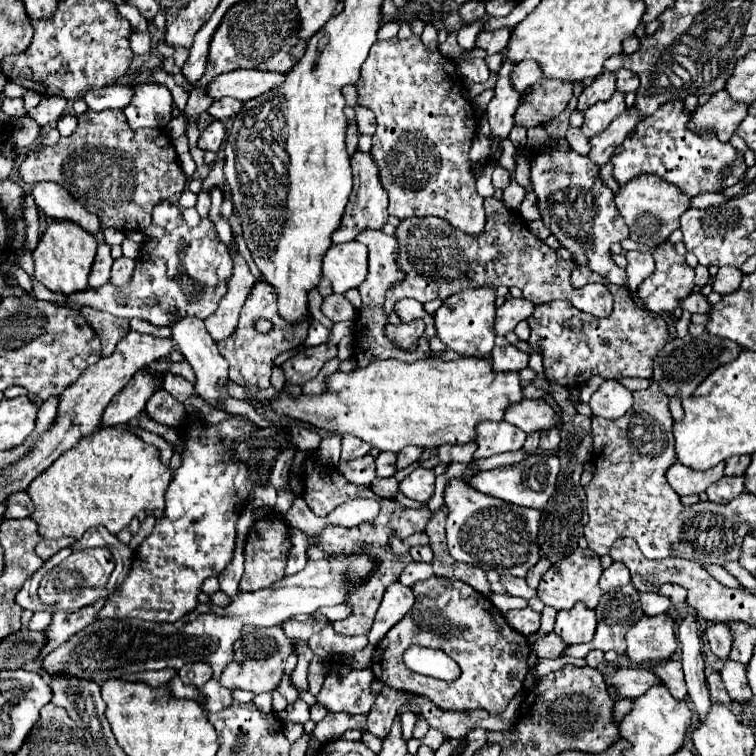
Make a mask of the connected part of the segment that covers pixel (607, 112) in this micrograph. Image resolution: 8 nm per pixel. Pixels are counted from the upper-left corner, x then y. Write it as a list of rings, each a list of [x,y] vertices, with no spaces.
[[[616,90],[610,100],[598,102],[586,110],[586,118],[582,124],[582,132],[586,138],[592,138],[598,132],[602,132],[606,128],[606,124],[610,124],[610,120],[614,120],[614,116],[618,116],[618,112],[626,110],[624,96],[626,96],[624,92]]]

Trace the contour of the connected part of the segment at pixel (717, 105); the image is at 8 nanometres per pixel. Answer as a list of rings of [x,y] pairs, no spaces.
[[[720,90],[706,104],[700,104],[696,108],[696,112],[692,114],[690,128],[700,132],[714,130],[722,142],[728,142],[746,114],[748,114],[748,104],[736,102],[730,98],[728,92]]]

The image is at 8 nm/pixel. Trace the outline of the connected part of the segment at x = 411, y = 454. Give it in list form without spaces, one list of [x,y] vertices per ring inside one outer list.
[[[406,446],[404,450],[400,450],[398,452],[398,470],[408,468],[410,464],[418,462],[422,458],[422,452],[424,452],[422,448],[414,448],[414,446]]]

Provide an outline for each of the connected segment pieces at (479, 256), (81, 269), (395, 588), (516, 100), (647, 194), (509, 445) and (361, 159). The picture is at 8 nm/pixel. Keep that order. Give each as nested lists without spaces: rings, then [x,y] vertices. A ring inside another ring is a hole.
[[[486,198],[486,228],[490,232],[482,232],[478,236],[470,236],[450,228],[446,220],[438,218],[406,218],[400,222],[396,230],[396,238],[400,244],[398,264],[406,272],[406,280],[402,284],[394,284],[394,288],[386,294],[384,312],[390,314],[394,304],[402,298],[414,298],[418,302],[430,300],[446,300],[450,294],[480,288],[480,286],[516,286],[522,290],[524,298],[534,306],[548,304],[558,298],[566,298],[578,304],[578,310],[588,312],[592,316],[610,316],[612,304],[598,304],[606,300],[598,300],[598,292],[590,292],[588,288],[574,290],[570,284],[570,274],[576,268],[576,262],[562,260],[556,252],[546,246],[540,238],[536,238],[522,218],[508,210],[502,200]]]
[[[70,220],[52,222],[40,236],[36,250],[32,252],[34,258],[34,278],[42,282],[52,292],[74,294],[88,286],[88,274],[92,268],[92,260],[96,256],[98,242],[94,236],[86,234],[78,224]]]
[[[400,582],[390,584],[390,588],[386,588],[386,594],[378,608],[374,626],[368,634],[370,644],[376,646],[378,640],[382,640],[384,634],[406,616],[406,612],[412,608],[412,604],[414,604],[414,594],[408,586],[402,586]]]
[[[502,64],[498,72],[498,82],[496,82],[496,94],[490,100],[486,114],[488,114],[488,124],[490,124],[490,136],[498,138],[500,142],[508,138],[512,126],[514,126],[514,112],[520,104],[520,94],[514,92],[510,84],[510,68],[514,64]]]
[[[640,176],[640,180],[632,180],[626,188],[620,188],[614,198],[616,208],[630,230],[630,240],[646,246],[666,242],[668,236],[680,228],[680,216],[690,208],[690,200],[692,198],[686,192],[666,180],[658,180],[658,176]]]
[[[480,422],[476,438],[478,450],[474,452],[474,460],[520,450],[524,440],[526,434],[508,422]]]
[[[356,150],[354,156],[350,158],[352,162],[352,172],[354,172],[354,190],[350,194],[350,202],[346,206],[342,224],[338,232],[332,236],[334,244],[340,242],[352,242],[360,232],[364,230],[382,230],[382,226],[388,222],[388,192],[382,188],[380,178],[378,178],[378,166],[370,152]]]

